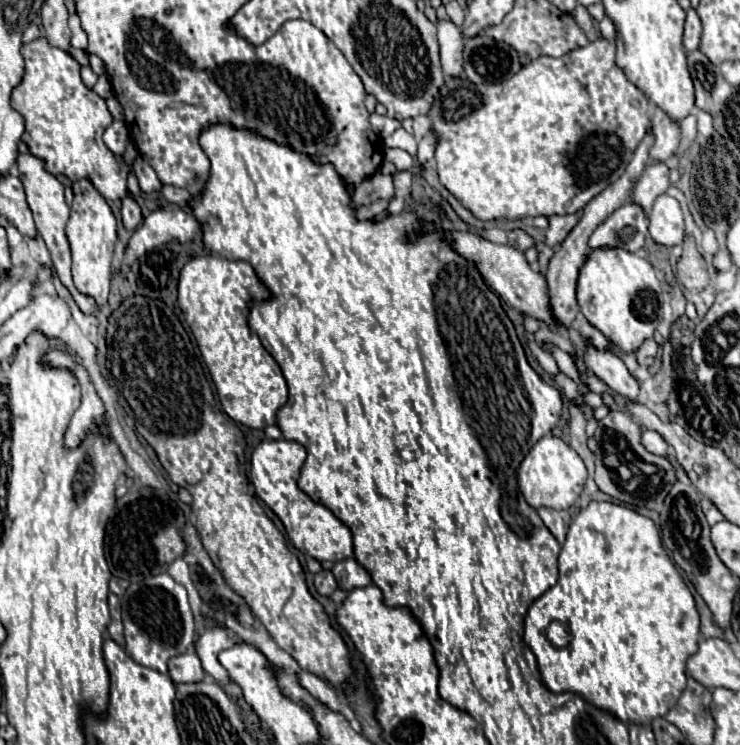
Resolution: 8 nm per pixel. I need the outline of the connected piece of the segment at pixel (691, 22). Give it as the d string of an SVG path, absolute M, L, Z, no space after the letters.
M688 8L686 10L686 26L684 26L684 48L688 52L696 50L698 44L700 44L700 34L702 34L702 24L700 24L700 18L696 14L694 8Z

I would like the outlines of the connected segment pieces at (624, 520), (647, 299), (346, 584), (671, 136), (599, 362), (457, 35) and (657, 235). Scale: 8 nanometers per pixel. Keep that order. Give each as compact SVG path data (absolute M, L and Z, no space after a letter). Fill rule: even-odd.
M590 502L586 508L582 508L578 512L574 522L570 524L566 542L564 542L562 552L560 552L560 578L558 578L558 582L552 588L548 588L540 598L536 598L532 602L532 606L528 608L528 618L542 632L548 628L548 624L552 620L568 622L568 628L570 628L572 640L570 640L570 644L566 648L556 648L556 646L548 644L544 654L536 656L538 658L538 668L540 668L540 674L542 674L542 680L546 682L546 686L552 692L566 692L566 690L570 690L570 692L576 692L576 694L584 694L584 698L588 702L592 702L598 708L608 710L610 714L614 714L622 722L646 724L646 722L654 720L654 718L658 718L658 716L666 716L666 712L670 708L674 708L674 704L678 702L682 690L686 688L686 660L698 650L700 616L696 609L696 602L694 602L694 596L692 596L690 588L684 584L680 572L676 570L676 564L670 560L668 552L664 550L656 524L650 518L638 514L636 510L632 510L628 506L622 506L622 504L614 504L614 502ZM684 622L688 624L688 628L682 626Z
M594 248L586 254L580 268L576 296L582 314L592 326L606 334L620 350L636 350L644 340L652 338L662 320L660 282L652 264L624 248Z
M346 558L334 564L332 574L338 580L338 586L342 590L354 590L354 588L362 588L362 586L370 586L372 578L370 574L364 570L364 566L360 566L356 562L356 558Z
M654 108L650 128L656 138L650 150L650 158L652 162L664 162L680 146L680 124L676 120L670 120L670 116L666 116L666 112L662 112L660 108Z
M588 346L584 350L584 362L602 382L608 384L610 390L624 398L636 400L640 392L638 380L628 372L624 362L610 350L596 350L594 346Z
M438 20L438 44L440 44L440 62L442 70L448 76L462 76L464 74L464 60L462 60L462 32L450 20Z
M662 194L650 212L650 236L662 246L678 246L684 238L684 218L676 198Z

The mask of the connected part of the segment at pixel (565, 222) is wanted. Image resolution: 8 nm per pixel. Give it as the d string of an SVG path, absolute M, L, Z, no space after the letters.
M566 214L566 216L550 216L546 228L546 244L550 248L558 248L560 242L568 236L568 232L576 226L578 214Z

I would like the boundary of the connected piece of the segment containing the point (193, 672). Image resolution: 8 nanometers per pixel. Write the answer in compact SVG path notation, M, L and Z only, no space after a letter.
M184 652L180 656L174 656L168 660L168 674L170 678L180 684L180 682L200 682L204 680L204 670L200 664L200 658L194 652Z

